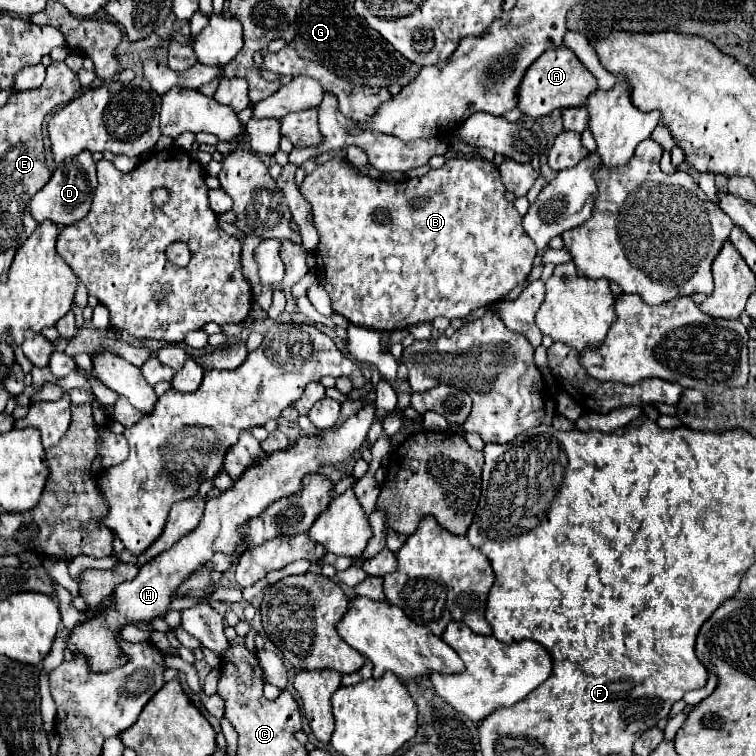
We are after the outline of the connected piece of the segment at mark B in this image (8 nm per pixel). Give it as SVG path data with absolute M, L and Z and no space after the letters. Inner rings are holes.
M333 157L311 171L299 189L313 207L313 221L321 235L317 277L331 297L333 311L375 331L409 329L435 317L465 319L473 309L493 305L521 285L537 255L535 243L523 231L523 217L505 199L497 167L479 157L449 157L443 167L405 181L365 177L349 169L345 159Z

